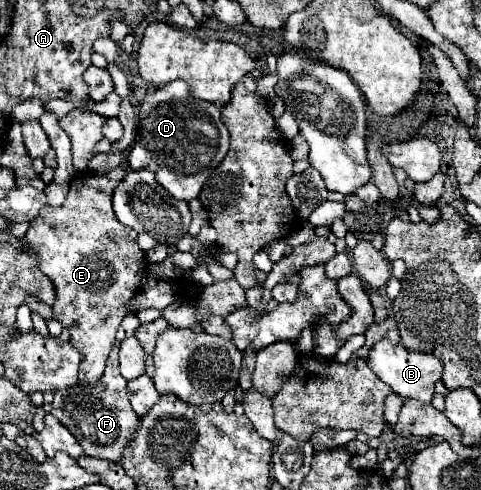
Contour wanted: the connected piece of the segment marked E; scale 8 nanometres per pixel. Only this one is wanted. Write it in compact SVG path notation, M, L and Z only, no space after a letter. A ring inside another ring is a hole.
M122 167L104 173L106 179L86 179L72 185L66 201L58 209L46 205L40 217L30 223L24 235L22 251L38 257L40 271L54 283L54 317L72 333L74 347L84 355L80 383L96 383L116 339L116 329L126 315L126 303L134 297L140 277L145 274L145 252L136 243L136 231L122 225L112 211L112 193L126 175Z

